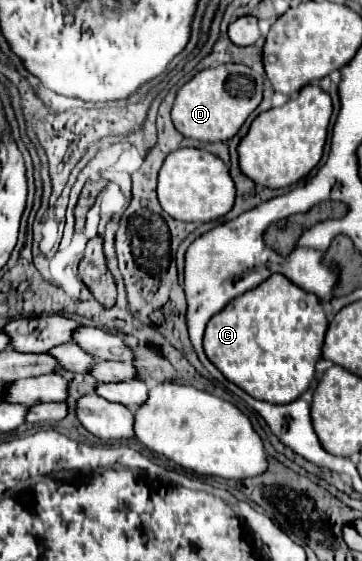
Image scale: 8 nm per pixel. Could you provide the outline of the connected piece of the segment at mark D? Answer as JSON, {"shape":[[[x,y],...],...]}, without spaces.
{"shape":[[[225,63],[225,65],[207,67],[177,91],[171,109],[173,125],[181,135],[191,139],[227,141],[241,129],[245,119],[261,103],[261,93],[263,93],[261,85],[263,85],[263,77],[257,75],[247,65]]]}

